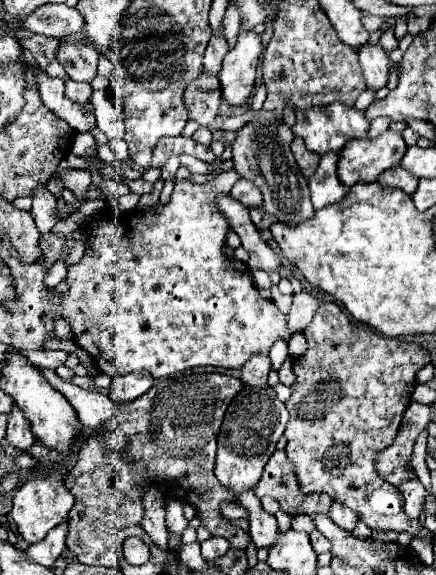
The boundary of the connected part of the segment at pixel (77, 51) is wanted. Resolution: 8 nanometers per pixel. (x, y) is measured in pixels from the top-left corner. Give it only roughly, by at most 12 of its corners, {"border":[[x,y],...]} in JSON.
{"border":[[64,40],[56,58],[68,78],[92,82],[98,52]]}

